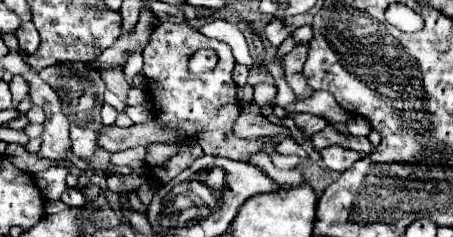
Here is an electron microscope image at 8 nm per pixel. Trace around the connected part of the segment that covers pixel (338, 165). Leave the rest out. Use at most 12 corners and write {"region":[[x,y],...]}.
{"region":[[338,146],[324,148],[322,162],[334,170],[344,172],[360,154],[344,152]]}

